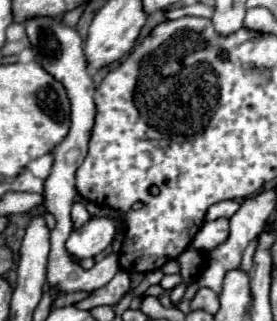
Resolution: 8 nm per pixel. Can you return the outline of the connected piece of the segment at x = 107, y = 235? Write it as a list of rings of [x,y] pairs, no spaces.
[[[93,218],[85,226],[71,232],[67,240],[67,252],[75,260],[95,258],[99,252],[111,246],[115,238],[115,222],[109,218]]]

